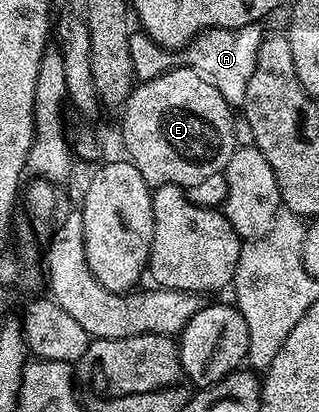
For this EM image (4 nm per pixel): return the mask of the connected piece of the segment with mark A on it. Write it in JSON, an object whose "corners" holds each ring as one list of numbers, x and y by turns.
{"corners":[[247,24,237,28,208,28,199,32,189,44,182,49,183,67,200,72,215,86,218,94,226,98,230,106,243,105,246,98,246,85,250,82,250,74,254,74,254,66,258,62,258,50,266,35,260,24]]}

